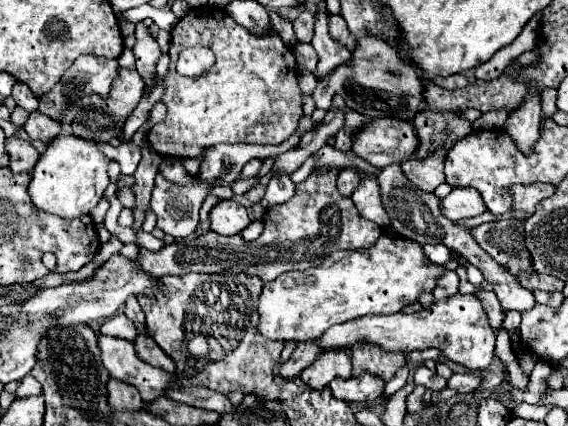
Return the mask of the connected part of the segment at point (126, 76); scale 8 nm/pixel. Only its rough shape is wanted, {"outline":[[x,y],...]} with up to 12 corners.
{"outline":[[118,67],[106,101],[84,97],[64,129],[90,141],[116,137],[142,99],[144,79]]}

